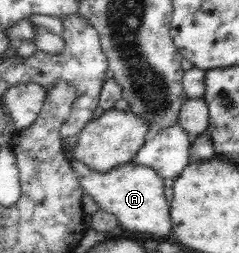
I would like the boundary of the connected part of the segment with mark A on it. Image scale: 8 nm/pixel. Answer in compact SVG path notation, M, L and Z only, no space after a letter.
M73 158L71 167L83 193L92 197L99 205L99 209L112 213L124 229L138 233L152 233L156 237L168 237L172 233L170 206L164 196L163 177L159 176L157 171L128 162L108 173L98 173Z

